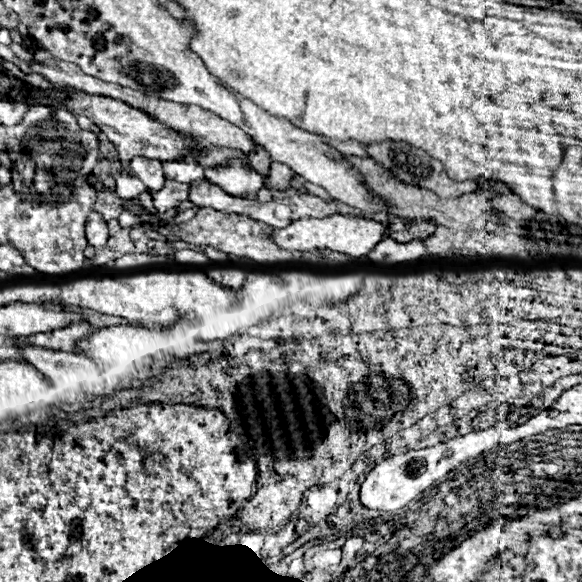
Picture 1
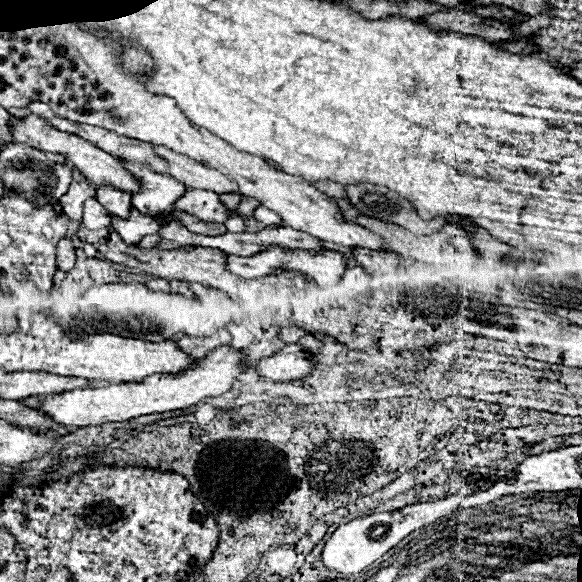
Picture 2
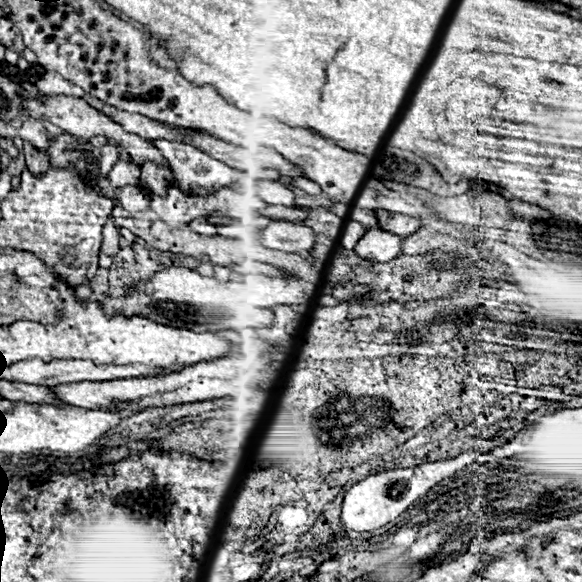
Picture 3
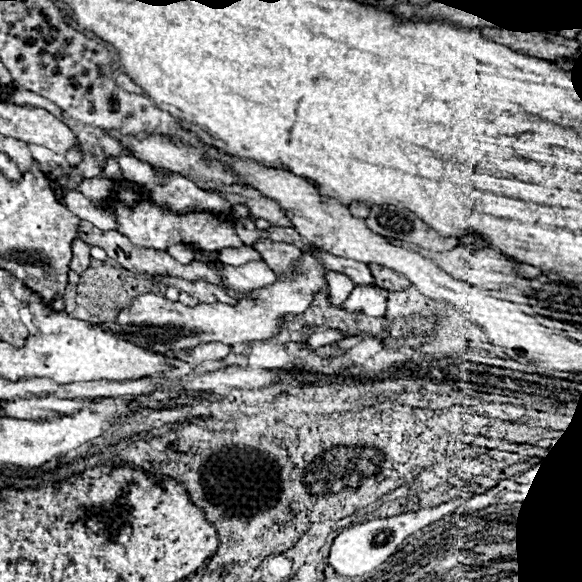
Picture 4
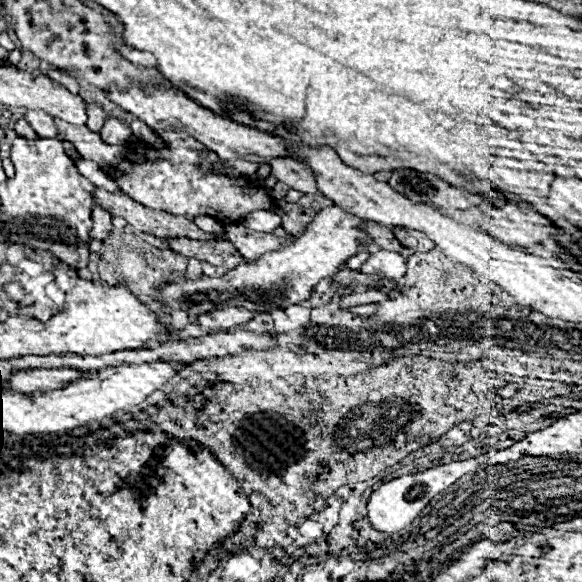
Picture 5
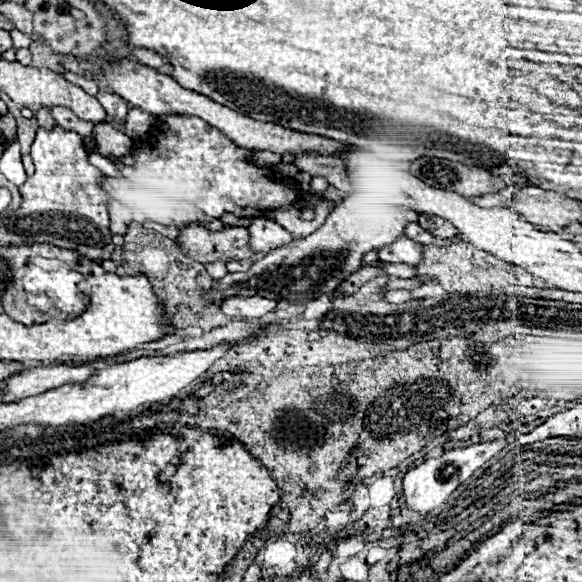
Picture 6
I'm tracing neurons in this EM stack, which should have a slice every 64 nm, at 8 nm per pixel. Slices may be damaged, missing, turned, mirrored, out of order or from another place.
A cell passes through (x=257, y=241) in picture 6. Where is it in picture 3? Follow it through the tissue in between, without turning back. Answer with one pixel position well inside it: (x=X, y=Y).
(x=282, y=237)

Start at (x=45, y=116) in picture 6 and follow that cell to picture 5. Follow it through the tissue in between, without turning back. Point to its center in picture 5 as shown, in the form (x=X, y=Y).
(x=22, y=129)

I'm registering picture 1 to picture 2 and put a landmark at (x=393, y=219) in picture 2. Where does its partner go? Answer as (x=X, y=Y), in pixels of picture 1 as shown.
(x=424, y=187)

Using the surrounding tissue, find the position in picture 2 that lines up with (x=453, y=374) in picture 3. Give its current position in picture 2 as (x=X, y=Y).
(x=439, y=414)

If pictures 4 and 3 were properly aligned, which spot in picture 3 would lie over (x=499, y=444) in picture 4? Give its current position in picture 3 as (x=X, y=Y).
(x=516, y=388)

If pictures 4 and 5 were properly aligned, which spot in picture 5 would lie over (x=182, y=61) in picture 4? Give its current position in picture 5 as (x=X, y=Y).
(x=196, y=28)

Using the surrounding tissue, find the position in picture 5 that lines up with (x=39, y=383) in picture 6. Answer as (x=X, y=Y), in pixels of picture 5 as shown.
(x=12, y=383)

